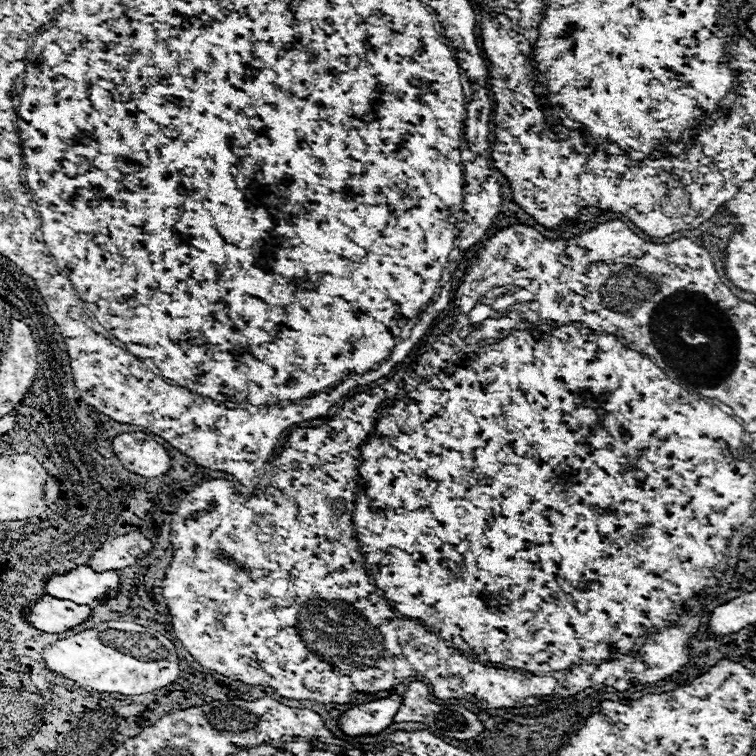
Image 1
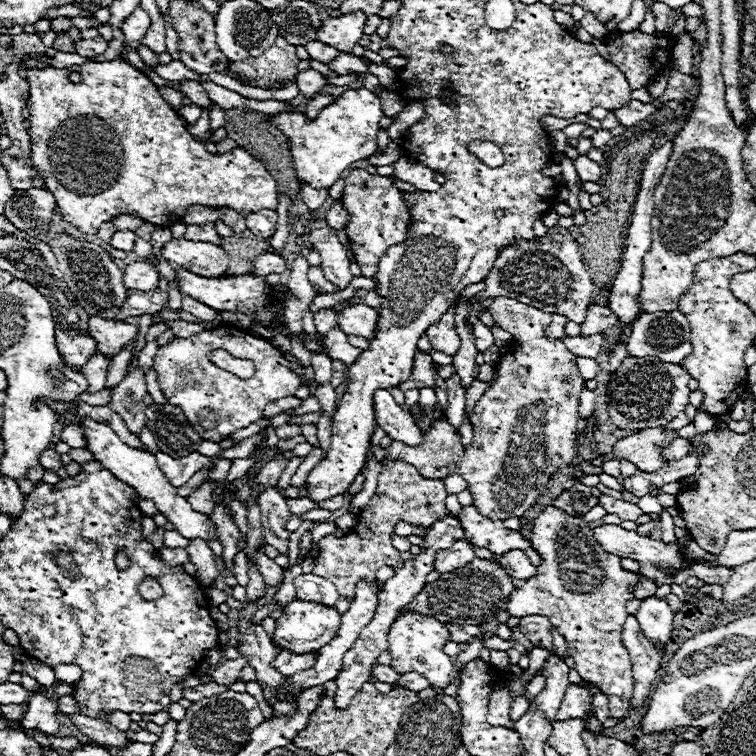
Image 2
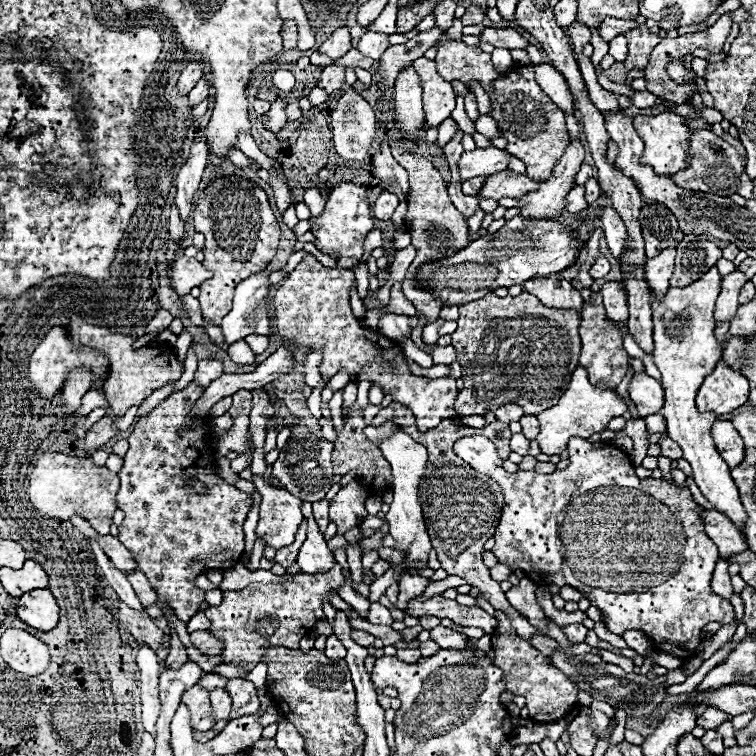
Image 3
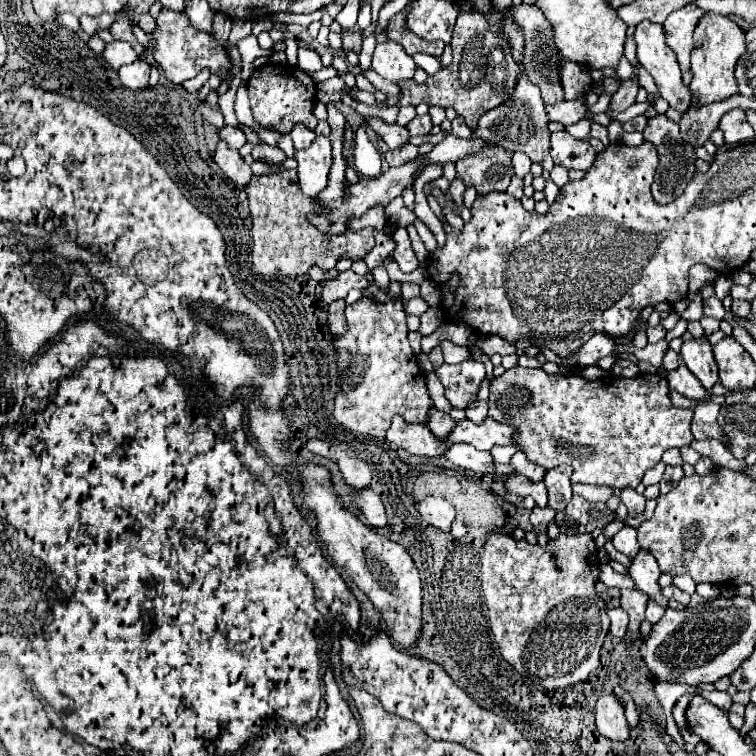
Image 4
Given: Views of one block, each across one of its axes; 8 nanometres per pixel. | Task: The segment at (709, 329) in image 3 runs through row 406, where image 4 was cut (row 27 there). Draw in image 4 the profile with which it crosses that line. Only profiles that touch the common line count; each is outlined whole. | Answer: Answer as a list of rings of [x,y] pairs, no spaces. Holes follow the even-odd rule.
[[[692,3],[672,12],[662,24],[666,44],[676,52],[678,64],[684,72],[690,70],[690,52],[696,48],[692,34],[702,16],[704,10]]]

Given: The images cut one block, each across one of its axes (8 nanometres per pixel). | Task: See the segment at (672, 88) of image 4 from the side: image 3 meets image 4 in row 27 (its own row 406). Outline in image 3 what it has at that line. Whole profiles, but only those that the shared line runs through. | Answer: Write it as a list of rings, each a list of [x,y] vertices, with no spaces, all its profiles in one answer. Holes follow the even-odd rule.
[[[646,372],[632,376],[632,380],[628,384],[628,396],[636,404],[640,416],[650,416],[650,414],[660,412],[660,408],[664,404],[662,386]]]

